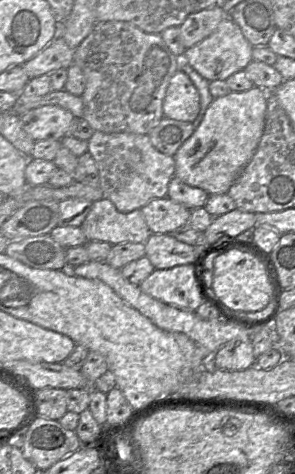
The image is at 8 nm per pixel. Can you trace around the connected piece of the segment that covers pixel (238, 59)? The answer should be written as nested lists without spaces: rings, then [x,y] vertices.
[[[225,17],[215,31],[195,46],[185,50],[183,56],[192,68],[209,82],[226,80],[242,71],[253,60],[253,46],[244,37],[240,27],[229,17]]]

